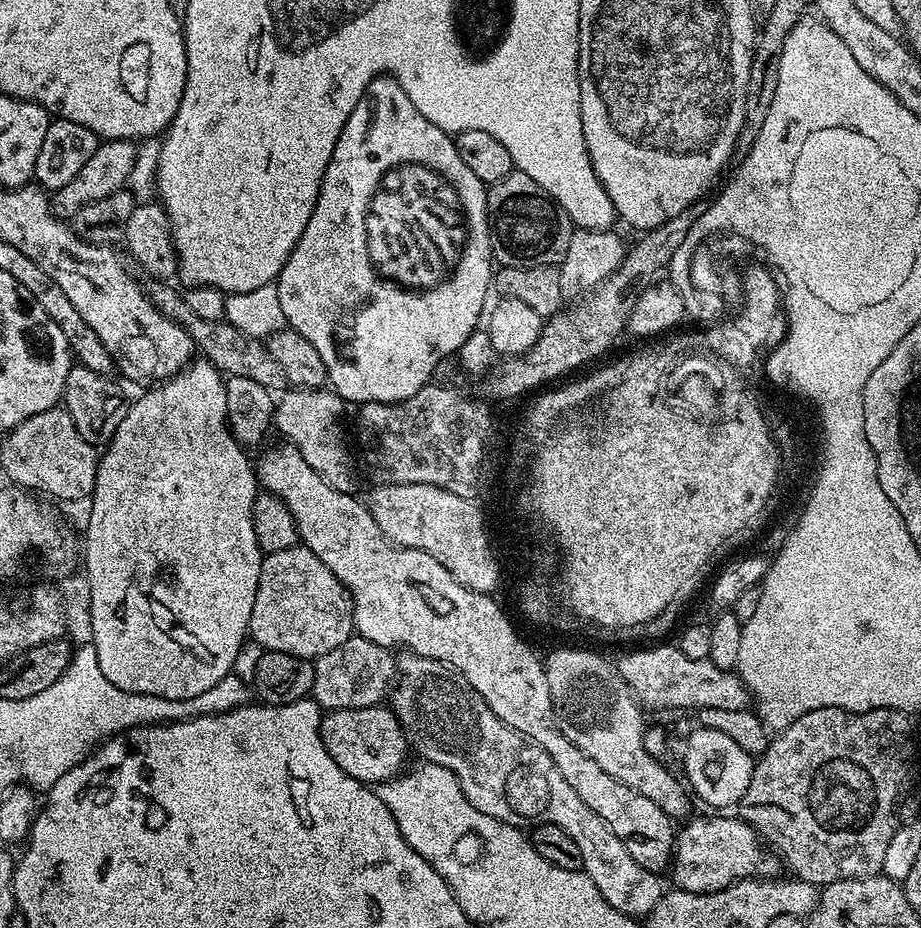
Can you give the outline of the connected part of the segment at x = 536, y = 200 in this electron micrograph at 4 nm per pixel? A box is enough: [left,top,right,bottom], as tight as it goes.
[486,171,574,266]

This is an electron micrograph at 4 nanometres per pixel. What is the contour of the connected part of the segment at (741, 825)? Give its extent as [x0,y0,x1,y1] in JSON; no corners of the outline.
[671,814,758,894]

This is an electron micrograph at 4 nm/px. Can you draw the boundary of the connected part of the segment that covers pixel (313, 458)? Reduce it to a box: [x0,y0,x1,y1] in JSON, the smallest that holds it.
[274,387,356,493]

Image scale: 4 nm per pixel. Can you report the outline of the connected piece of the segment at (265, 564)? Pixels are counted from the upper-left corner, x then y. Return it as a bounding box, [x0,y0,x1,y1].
[248,546,353,658]

